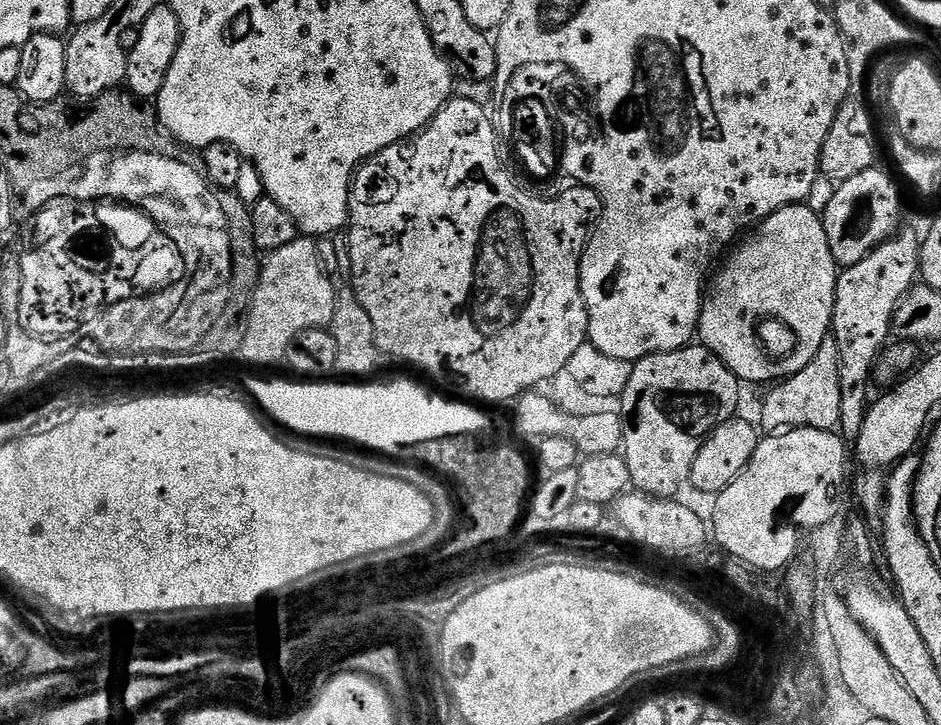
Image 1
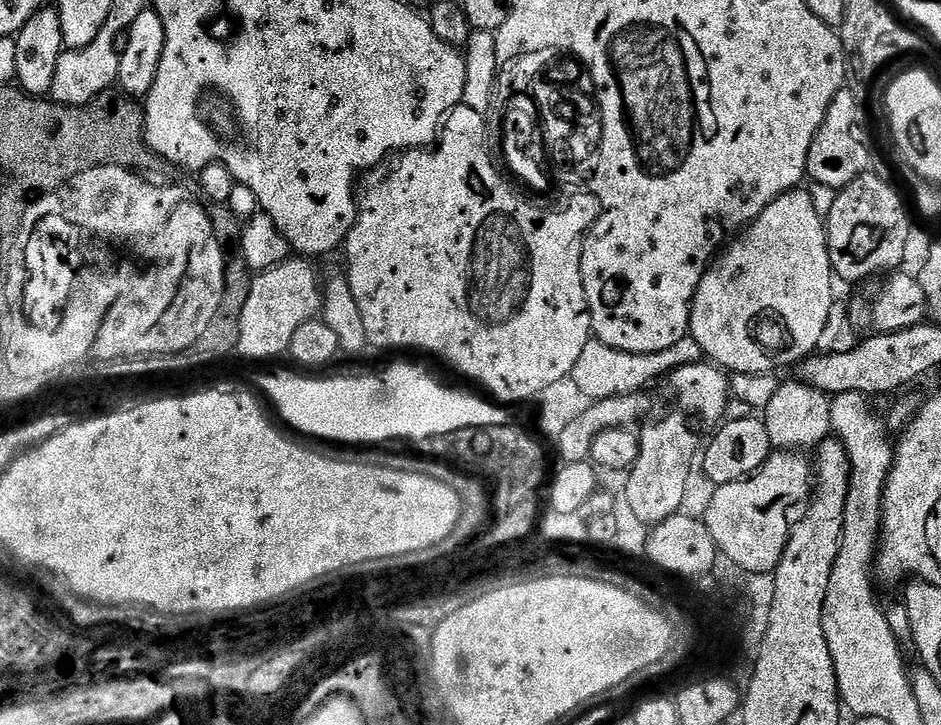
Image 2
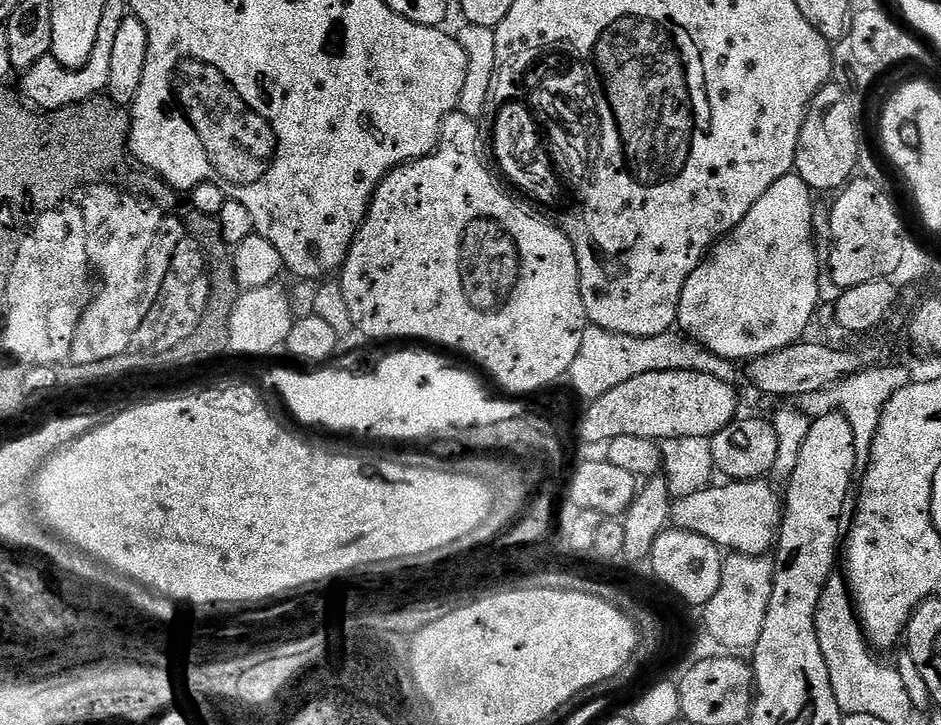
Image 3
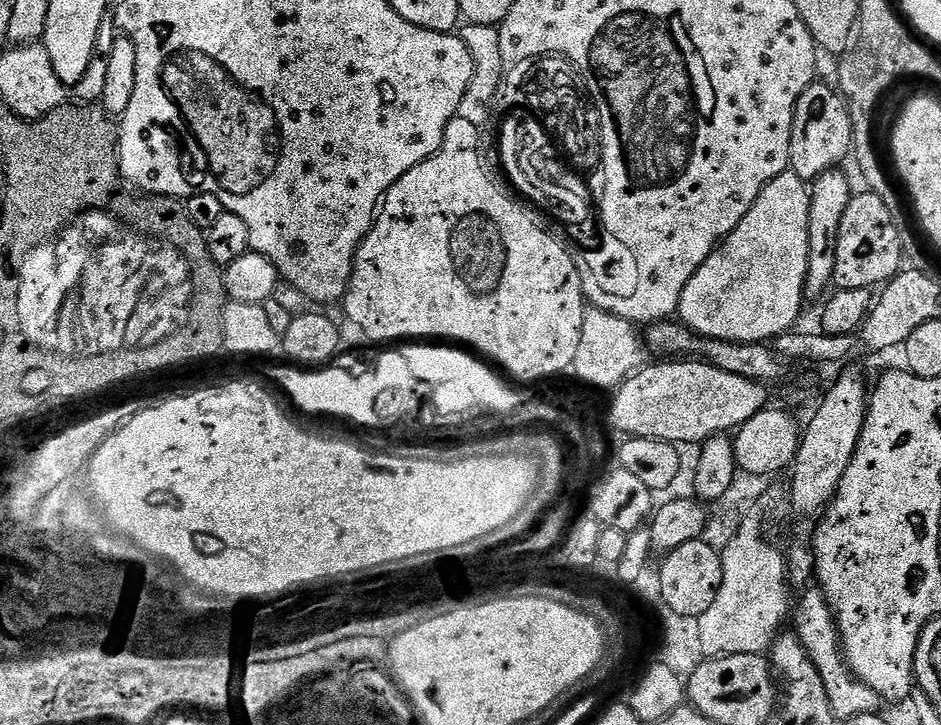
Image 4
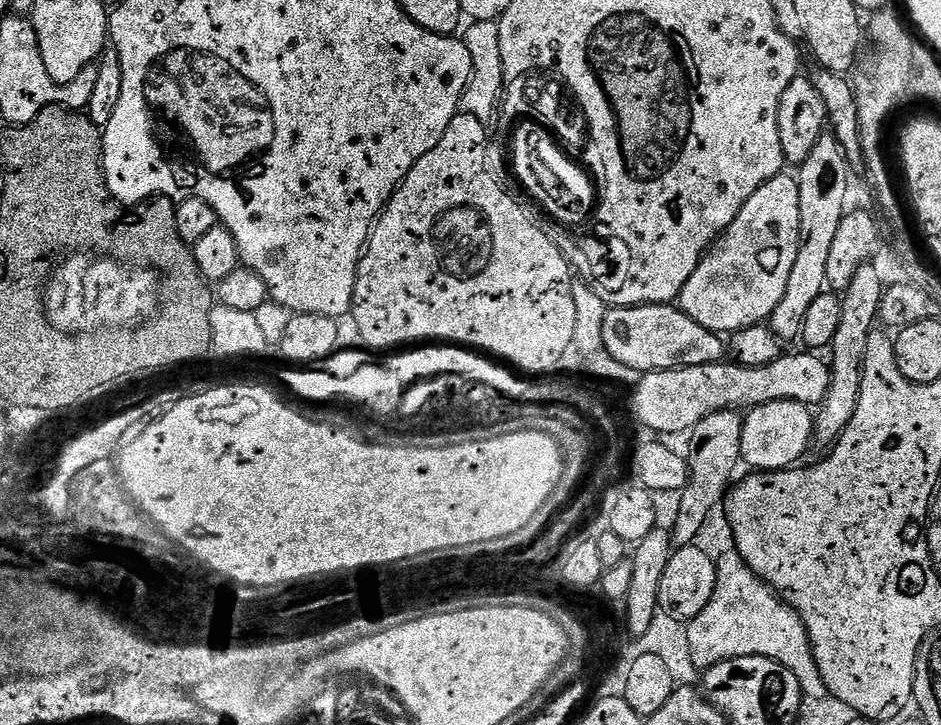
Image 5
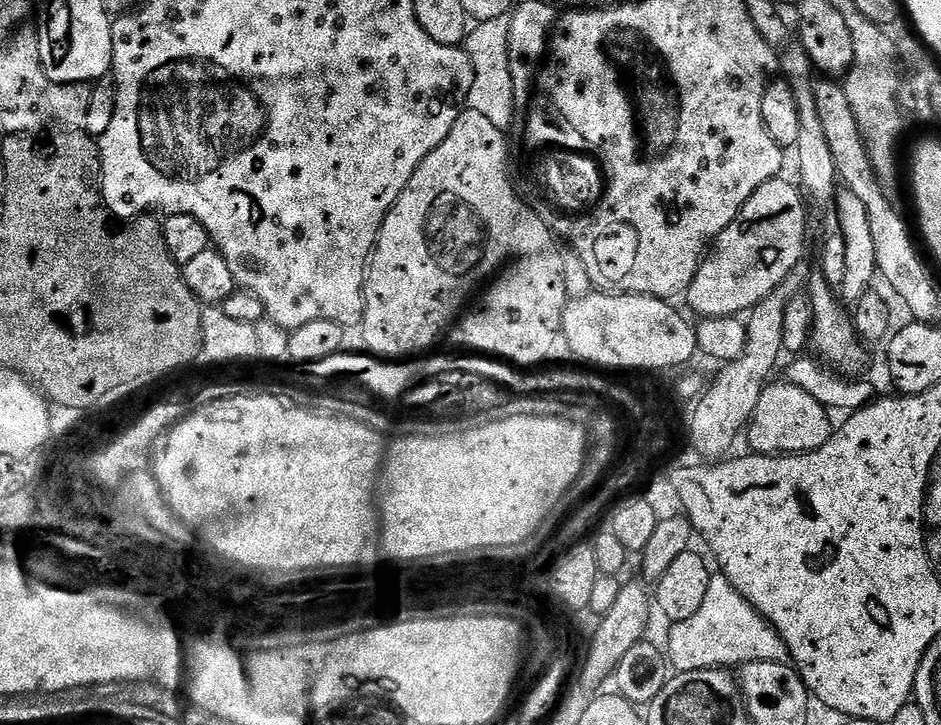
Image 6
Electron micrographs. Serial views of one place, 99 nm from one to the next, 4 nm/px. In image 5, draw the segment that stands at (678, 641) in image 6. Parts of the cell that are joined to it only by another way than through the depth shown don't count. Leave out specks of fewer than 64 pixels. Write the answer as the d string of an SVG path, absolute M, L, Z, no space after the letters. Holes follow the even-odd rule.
M736 551L723 555L715 562L714 598L710 598L710 602L706 606L706 610L702 610L702 614L698 614L686 624L693 666L697 670L705 670L730 658L746 658L747 656L770 658L791 670L794 678L798 678L804 696L818 696L822 691L820 671L818 662L814 662L814 650L802 618L786 601L780 598L780 595L765 580L758 578L758 574L754 574L754 570L750 570L746 566L746 562Z

